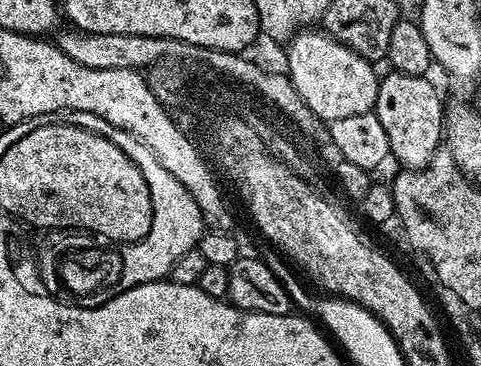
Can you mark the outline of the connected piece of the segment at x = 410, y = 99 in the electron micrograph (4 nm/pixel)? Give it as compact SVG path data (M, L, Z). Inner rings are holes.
M390 70L390 75L382 74L377 85L376 112L383 130L387 132L390 156L401 162L405 169L425 167L431 161L431 157L442 146L443 124L447 114L446 104L441 104L441 95L437 92L435 84L425 75L408 75L403 71Z

